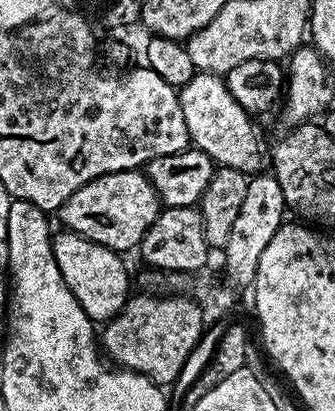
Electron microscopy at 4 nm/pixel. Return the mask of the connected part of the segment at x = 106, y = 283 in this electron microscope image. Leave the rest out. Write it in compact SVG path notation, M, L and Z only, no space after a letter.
M61 230L52 237L55 260L59 262L59 270L63 274L63 282L75 294L79 306L94 322L108 322L118 316L131 298L129 292L129 272L118 253L107 246L91 242L79 234Z

